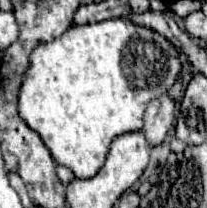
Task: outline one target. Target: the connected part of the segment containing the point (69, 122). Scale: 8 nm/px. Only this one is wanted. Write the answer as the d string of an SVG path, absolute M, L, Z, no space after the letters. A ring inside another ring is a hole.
M112 18L112 20L102 20L102 22L94 22L94 24L84 24L84 26L70 26L60 38L56 38L52 42L38 44L34 48L34 52L30 54L30 64L28 64L28 70L24 72L24 78L22 78L22 88L20 88L20 98L18 98L18 112L20 112L20 118L32 130L36 130L40 134L42 142L50 148L52 158L56 160L56 164L68 166L74 172L76 178L92 178L102 168L102 164L104 164L104 160L108 156L108 150L110 150L112 140L116 136L120 136L120 134L128 134L128 132L142 130L142 118L144 118L144 110L146 110L148 102L154 100L154 98L160 98L160 94L168 92L172 88L172 84L178 80L180 72L182 72L180 52L172 46L172 42L168 42L162 34L156 34L154 30L148 30L144 26L134 24L132 20Z

